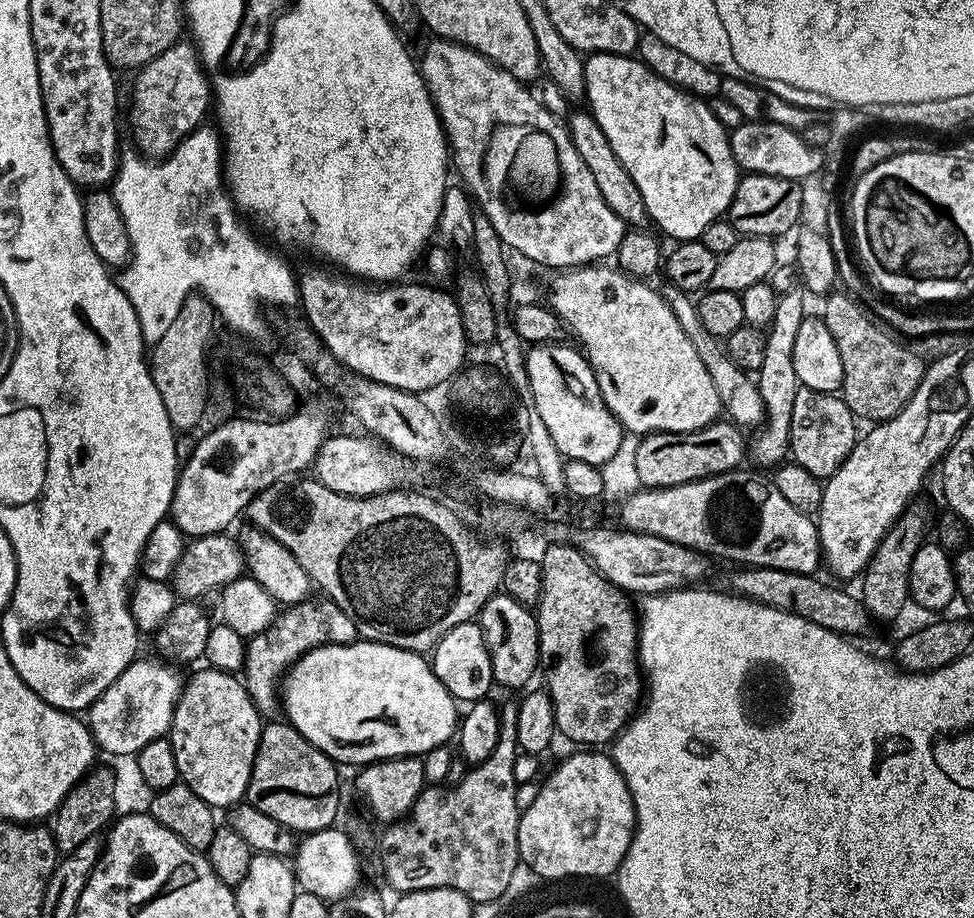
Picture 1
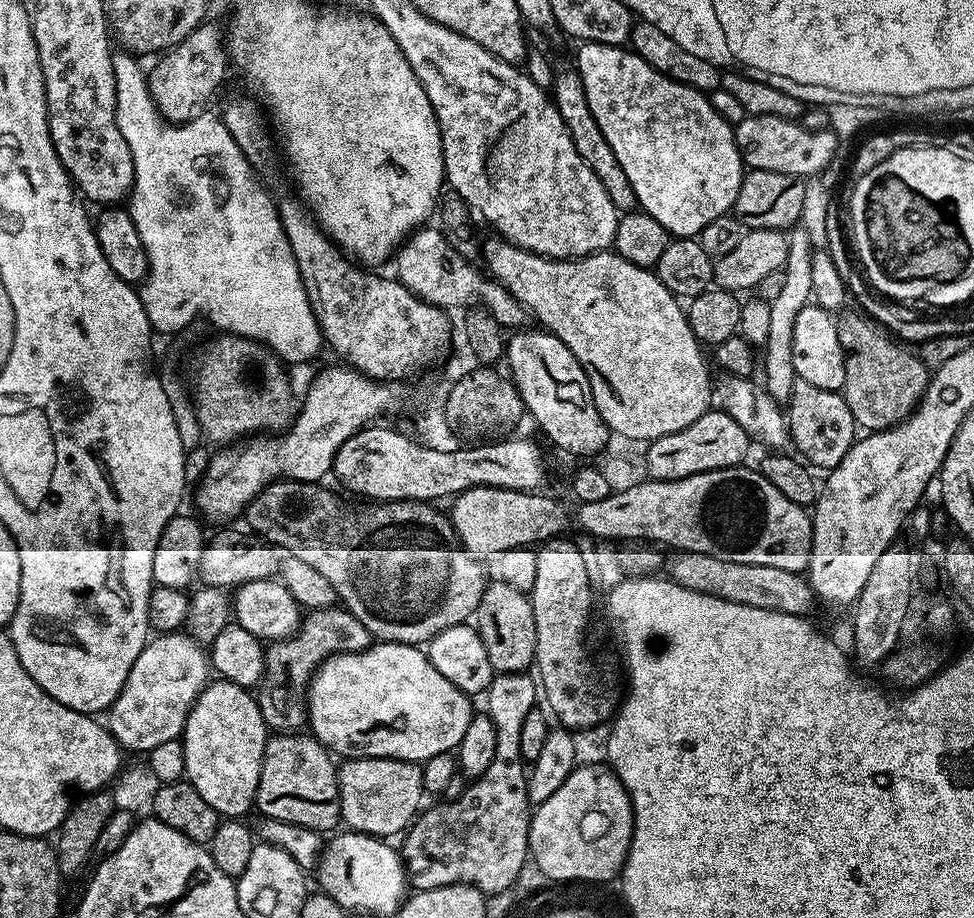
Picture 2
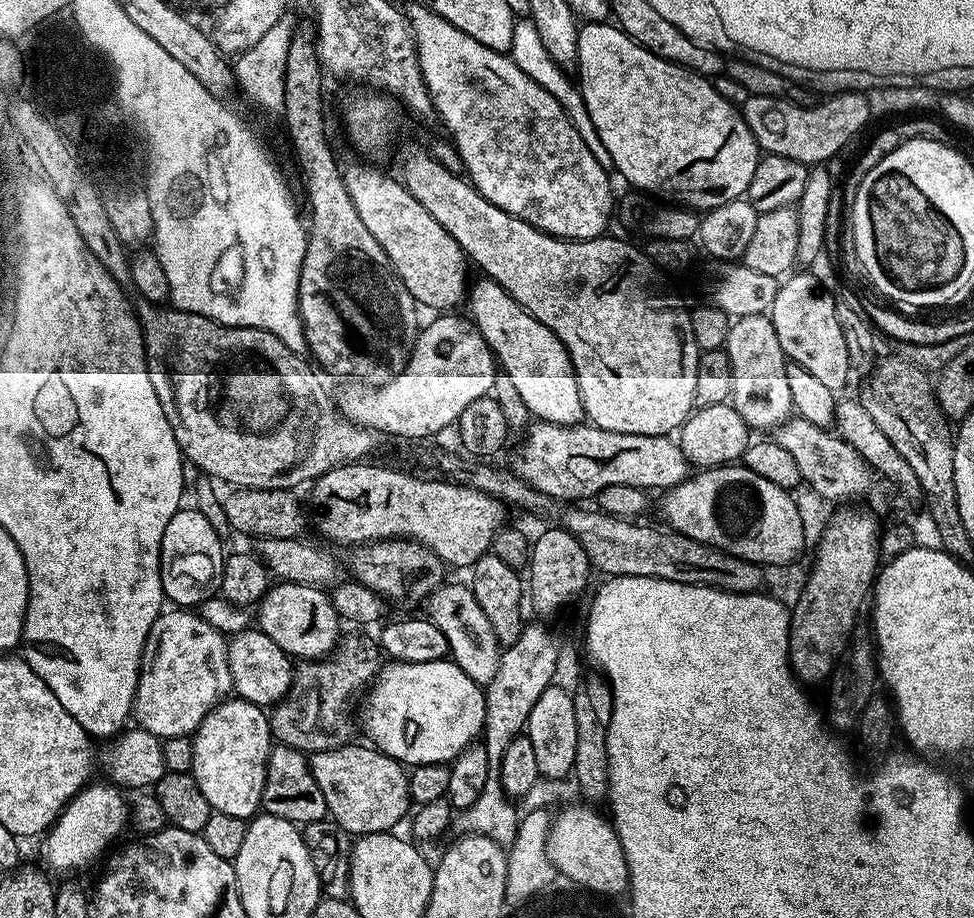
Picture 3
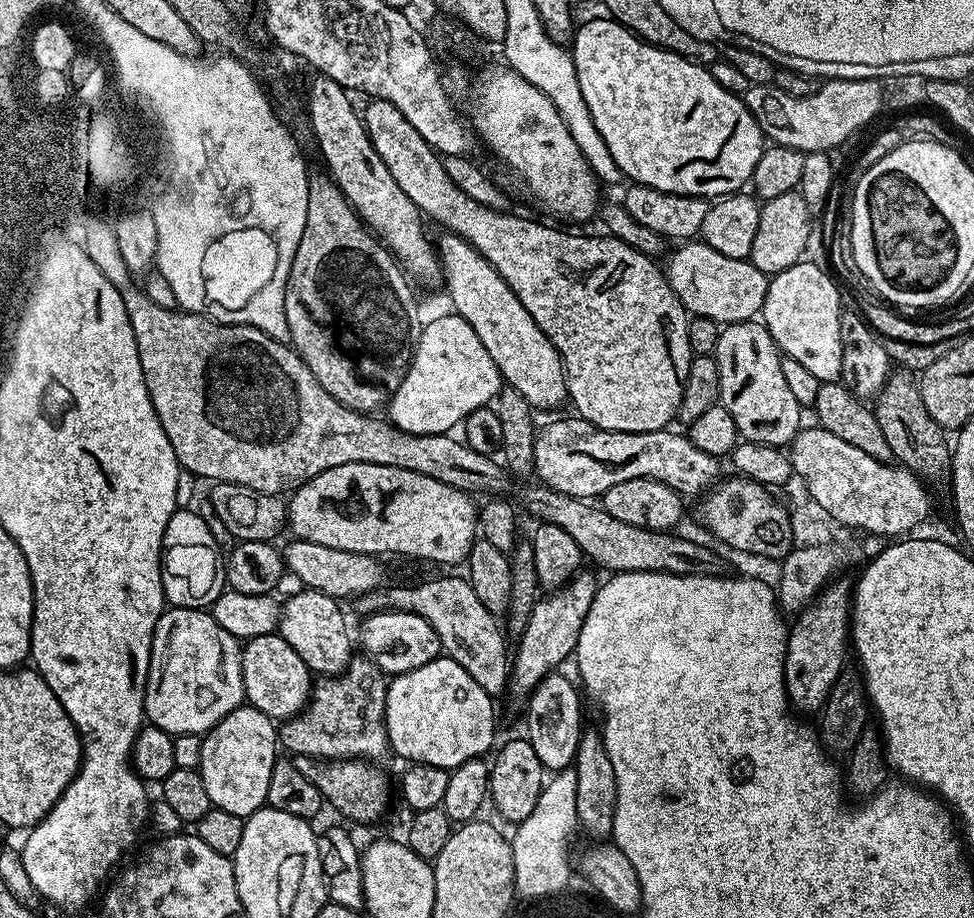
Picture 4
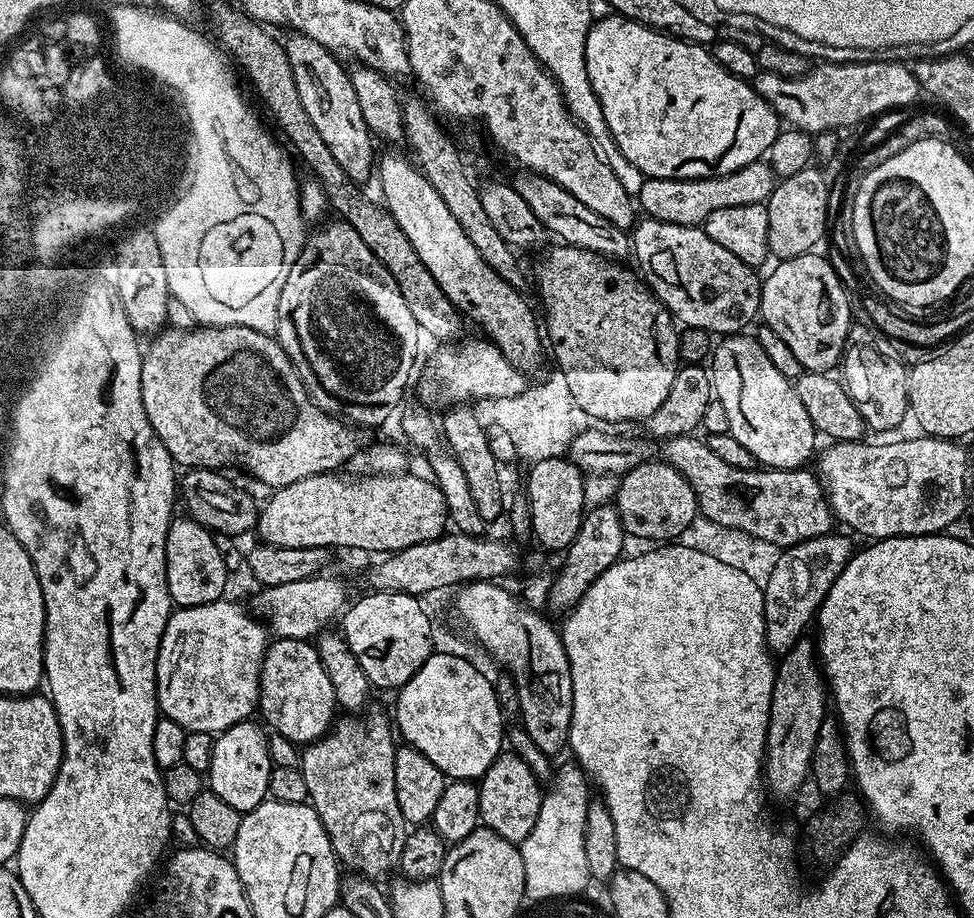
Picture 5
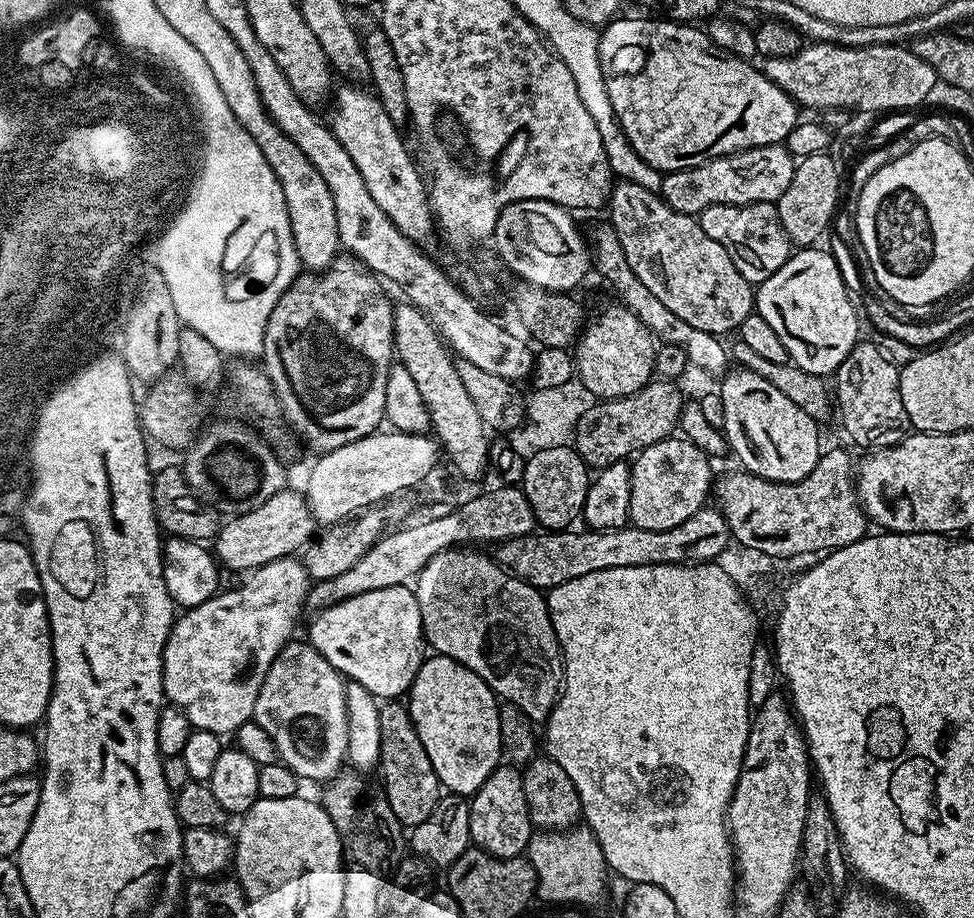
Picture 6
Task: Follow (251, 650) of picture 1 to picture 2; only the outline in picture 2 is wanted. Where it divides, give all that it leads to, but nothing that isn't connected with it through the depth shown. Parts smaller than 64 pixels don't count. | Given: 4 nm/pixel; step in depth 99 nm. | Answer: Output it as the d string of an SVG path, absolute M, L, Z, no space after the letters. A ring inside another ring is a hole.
M335 606L309 611L295 636L267 645L266 684L269 684L269 688L265 690L264 697L261 695L258 700L264 723L269 729L279 729L276 728L280 724L280 708L276 705L276 695L280 692L280 680L288 676L288 664L300 664L304 659L316 659L316 662L320 662L342 652L364 652L372 647L373 643L374 637L370 634L370 630L366 630L366 626L362 626L362 622L358 622L358 618L354 618L354 614L350 614L346 607Z

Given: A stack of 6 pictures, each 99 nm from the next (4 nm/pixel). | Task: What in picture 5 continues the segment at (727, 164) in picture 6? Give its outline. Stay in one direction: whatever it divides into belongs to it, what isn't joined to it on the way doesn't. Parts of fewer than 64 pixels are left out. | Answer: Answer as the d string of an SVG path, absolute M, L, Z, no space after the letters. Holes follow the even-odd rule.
M763 159L750 162L729 176L715 176L709 180L667 180L649 176L642 182L642 190L638 193L638 208L645 217L653 220L694 228L703 225L704 220L714 214L714 210L764 204L777 183L778 177Z

